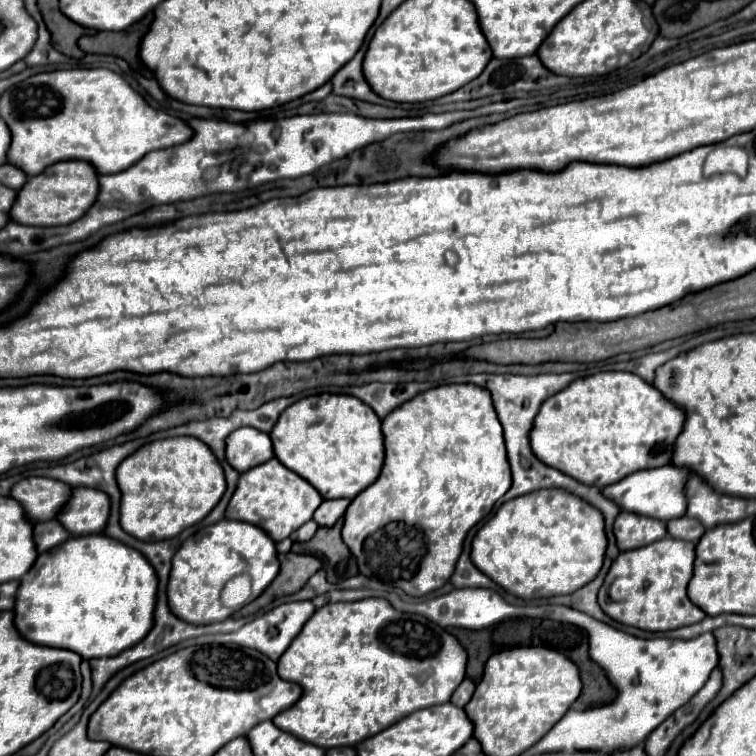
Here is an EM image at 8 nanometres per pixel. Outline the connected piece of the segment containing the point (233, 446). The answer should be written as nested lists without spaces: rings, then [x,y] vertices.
[[[240,427],[226,437],[226,461],[240,473],[272,457],[270,437],[254,427]]]

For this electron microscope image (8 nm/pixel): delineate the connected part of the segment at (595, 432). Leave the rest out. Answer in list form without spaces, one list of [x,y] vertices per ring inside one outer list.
[[[600,371],[576,379],[570,387],[542,403],[530,443],[534,455],[546,465],[580,483],[602,489],[634,471],[668,465],[684,421],[686,413],[660,395],[652,383],[634,373]]]

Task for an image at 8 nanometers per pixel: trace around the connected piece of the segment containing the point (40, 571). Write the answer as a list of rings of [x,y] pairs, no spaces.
[[[82,535],[70,537],[66,543],[54,547],[54,551],[38,555],[34,567],[20,581],[14,625],[22,631],[22,637],[50,647],[62,647],[78,653],[84,659],[112,657],[134,645],[138,645],[154,625],[158,577],[154,567],[140,555],[140,551],[126,547],[124,543],[108,535]]]

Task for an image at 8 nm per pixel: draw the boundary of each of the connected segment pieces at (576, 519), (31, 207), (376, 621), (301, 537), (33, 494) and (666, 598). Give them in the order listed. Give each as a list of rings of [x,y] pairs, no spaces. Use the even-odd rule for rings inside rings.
[[[542,489],[506,501],[472,541],[474,565],[508,593],[540,599],[572,593],[590,583],[604,563],[606,533],[602,513],[562,489]]]
[[[60,161],[42,175],[30,177],[30,183],[18,191],[10,217],[22,225],[56,227],[78,221],[98,197],[98,173],[88,161]]]
[[[386,599],[326,603],[314,611],[306,627],[298,633],[298,639],[294,639],[286,655],[278,661],[278,675],[298,683],[302,687],[302,699],[294,707],[278,713],[272,721],[278,729],[290,731],[294,737],[316,743],[322,749],[354,747],[418,709],[450,701],[466,675],[466,663],[468,653],[454,635],[422,615],[396,611]]]
[[[314,521],[304,523],[298,531],[294,531],[294,533],[290,535],[290,539],[292,539],[292,541],[308,541],[308,539],[316,533],[316,529],[318,529],[318,525],[316,525]]]
[[[26,477],[12,487],[10,495],[22,503],[30,523],[40,523],[56,519],[58,511],[68,503],[72,487],[58,479]]]
[[[664,537],[632,551],[622,551],[614,559],[604,585],[600,587],[598,603],[608,617],[644,631],[670,631],[698,623],[706,615],[702,609],[690,603],[686,595],[686,587],[692,577],[692,563],[694,543],[672,537]]]

